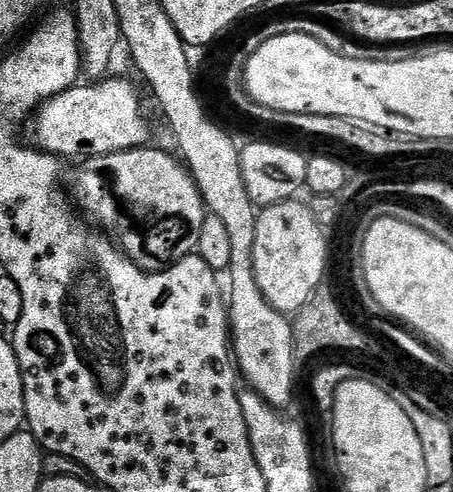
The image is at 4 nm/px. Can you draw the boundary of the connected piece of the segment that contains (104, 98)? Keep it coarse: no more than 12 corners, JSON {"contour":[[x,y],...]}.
{"contour":[[124,78],[77,84],[35,111],[35,145],[61,160],[139,150]]}

